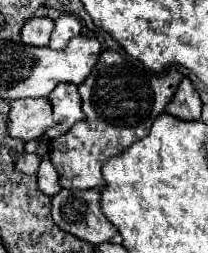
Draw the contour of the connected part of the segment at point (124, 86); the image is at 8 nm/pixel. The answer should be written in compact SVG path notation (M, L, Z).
M101 52L97 64L93 66L85 82L79 84L85 120L75 124L59 138L53 138L49 144L49 158L59 172L61 188L103 188L103 162L115 154L121 154L121 150L129 148L135 140L141 140L149 134L153 120L165 110L179 82L181 72L173 66L169 66L163 74L155 74L137 68L129 58L121 56L119 52Z

